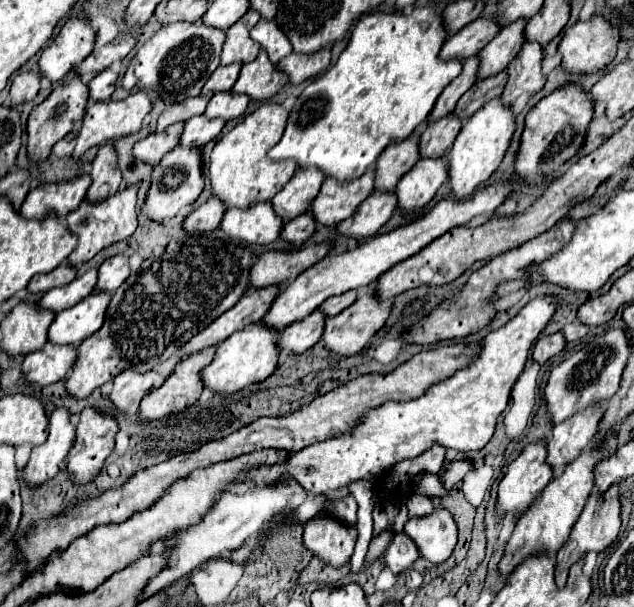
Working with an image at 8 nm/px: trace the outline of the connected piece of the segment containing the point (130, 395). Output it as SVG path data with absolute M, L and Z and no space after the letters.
M122 371L122 373L118 373L118 377L114 377L114 385L112 385L112 391L108 393L108 397L120 413L136 415L138 405L144 399L144 395L158 389L162 383L164 383L164 377L158 375L156 371L150 371L146 375Z

